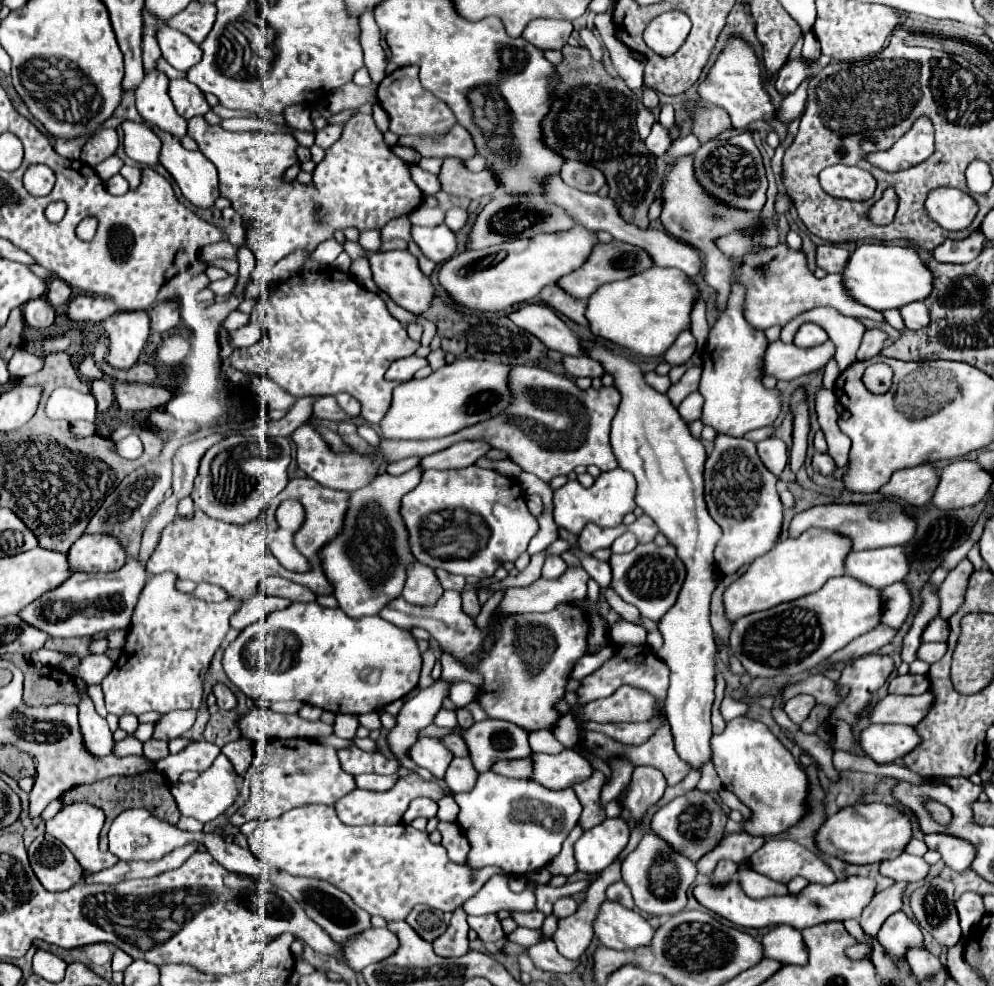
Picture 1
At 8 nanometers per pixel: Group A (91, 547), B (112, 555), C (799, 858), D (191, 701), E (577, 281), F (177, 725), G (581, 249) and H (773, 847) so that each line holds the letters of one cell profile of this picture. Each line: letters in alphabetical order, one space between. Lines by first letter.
A B
C H
D
E
F
G

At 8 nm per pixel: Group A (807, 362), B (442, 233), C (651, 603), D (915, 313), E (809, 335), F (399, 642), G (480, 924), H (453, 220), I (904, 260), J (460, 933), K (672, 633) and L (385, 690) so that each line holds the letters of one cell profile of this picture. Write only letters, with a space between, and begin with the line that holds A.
A
B
C
D
E
F L
G
H
I
J
K

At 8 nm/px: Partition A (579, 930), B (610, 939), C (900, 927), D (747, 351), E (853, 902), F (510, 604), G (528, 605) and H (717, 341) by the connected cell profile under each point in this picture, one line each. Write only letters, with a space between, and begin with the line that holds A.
A
B
C
D H
E
F G

